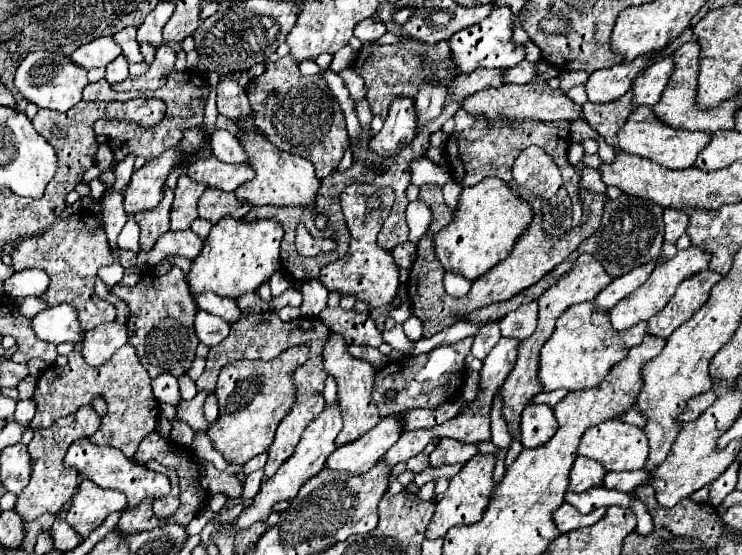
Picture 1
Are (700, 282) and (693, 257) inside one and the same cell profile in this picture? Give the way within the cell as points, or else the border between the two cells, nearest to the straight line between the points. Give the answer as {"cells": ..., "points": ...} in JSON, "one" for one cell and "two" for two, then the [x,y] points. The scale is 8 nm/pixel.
{"cells":"two","points":[[647,322],[653,315],[658,315],[661,309],[667,306],[668,300],[675,294],[677,285],[681,281],[708,268]]}

